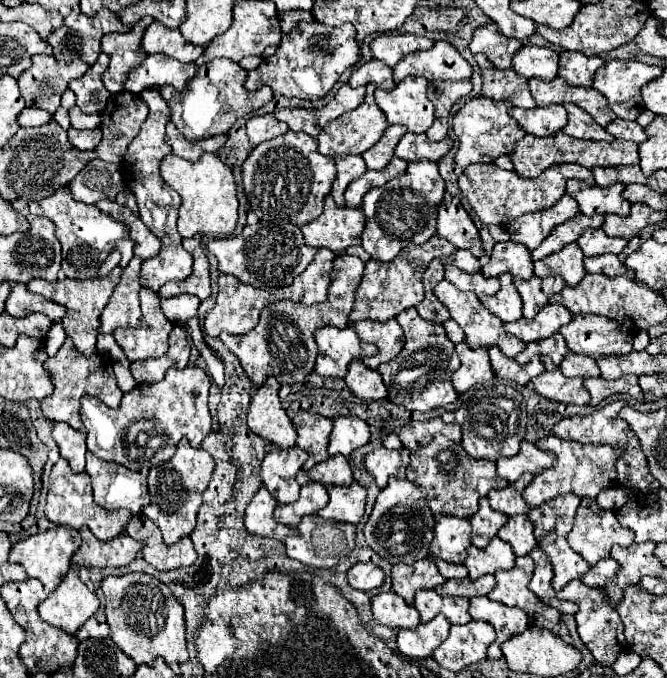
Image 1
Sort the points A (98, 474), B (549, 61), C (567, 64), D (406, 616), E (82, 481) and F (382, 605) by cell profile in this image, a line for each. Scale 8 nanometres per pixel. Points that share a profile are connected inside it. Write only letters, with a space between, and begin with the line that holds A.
A
B
C
D F
E

